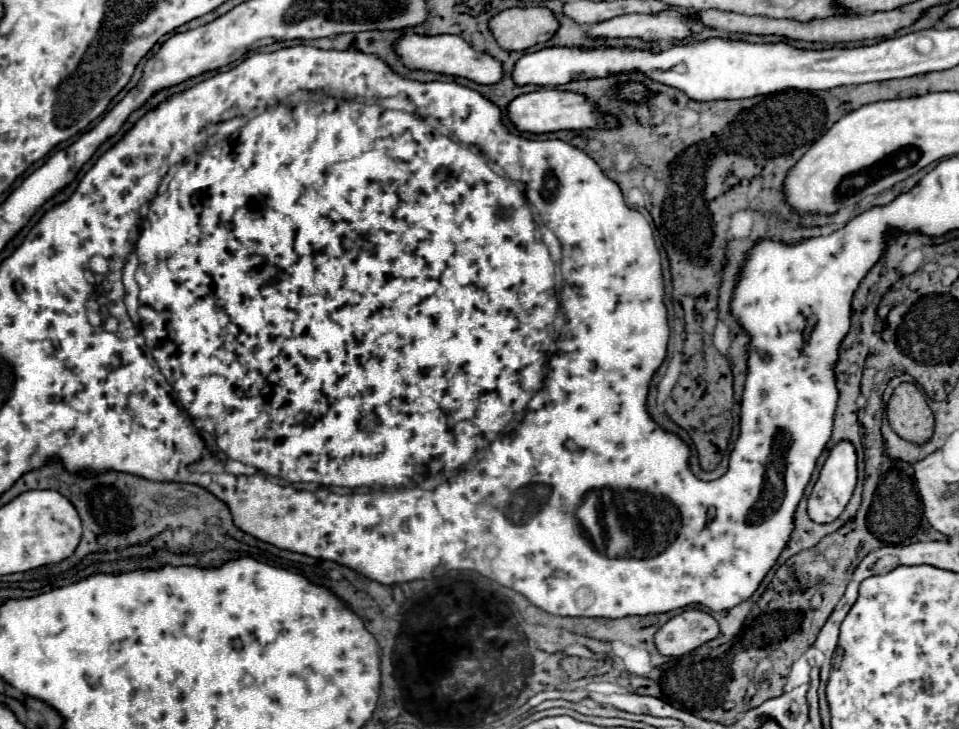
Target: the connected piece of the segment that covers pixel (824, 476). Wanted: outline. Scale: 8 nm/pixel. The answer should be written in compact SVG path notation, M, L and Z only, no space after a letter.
M842 440L840 444L836 444L830 450L830 456L820 470L820 478L814 484L812 494L808 498L808 516L818 524L836 520L842 514L842 510L846 508L846 504L854 492L854 486L856 486L856 450L850 442Z

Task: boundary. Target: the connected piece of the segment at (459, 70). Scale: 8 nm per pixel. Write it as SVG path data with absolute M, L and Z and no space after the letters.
M404 34L396 46L400 60L412 70L430 70L448 76L468 78L476 84L498 84L504 76L502 62L486 52L478 52L460 36L418 36L418 34Z

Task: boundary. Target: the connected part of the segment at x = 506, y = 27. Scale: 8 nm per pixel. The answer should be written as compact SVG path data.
M544 6L508 8L492 18L490 30L498 44L506 50L524 52L538 42L550 40L560 22L552 10Z

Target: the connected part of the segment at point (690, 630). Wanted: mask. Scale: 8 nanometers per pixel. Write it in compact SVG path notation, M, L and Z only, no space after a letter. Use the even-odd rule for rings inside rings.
M686 610L656 632L656 648L664 656L682 656L720 634L716 618L702 610Z

